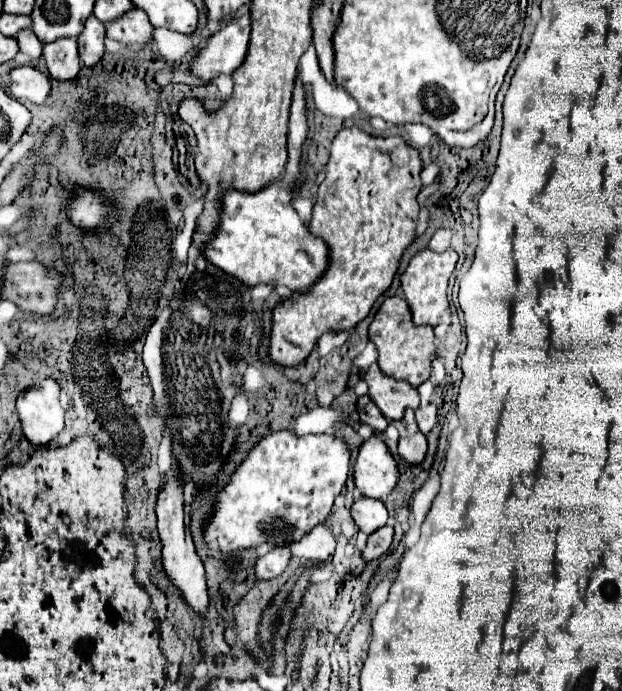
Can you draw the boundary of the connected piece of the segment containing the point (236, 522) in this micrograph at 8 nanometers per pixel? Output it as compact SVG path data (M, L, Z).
M279 430L269 436L265 436L243 460L243 464L237 468L229 484L219 492L215 514L205 524L205 542L211 544L215 540L217 548L223 554L237 552L241 548L257 548L265 544L271 536L271 542L289 544L297 542L303 534L307 534L313 526L323 522L327 514L331 512L331 506L335 498L341 494L341 488L345 486L347 474L349 474L349 460L351 450L343 438L337 438L333 434L307 434L307 436L295 436L293 432Z

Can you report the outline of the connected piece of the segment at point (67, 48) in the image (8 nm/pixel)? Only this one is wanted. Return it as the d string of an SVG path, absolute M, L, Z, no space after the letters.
M59 38L43 46L43 58L55 80L73 80L79 74L81 60L75 38Z

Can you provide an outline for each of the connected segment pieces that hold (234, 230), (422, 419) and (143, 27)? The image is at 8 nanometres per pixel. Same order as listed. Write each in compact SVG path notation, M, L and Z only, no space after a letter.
M301 78L295 82L291 118L289 118L289 162L285 176L279 178L273 186L263 188L261 192L227 192L223 196L223 212L215 238L205 246L205 256L211 264L219 266L227 274L235 276L247 286L271 284L287 286L293 292L307 292L319 276L323 276L329 262L327 242L311 234L307 224L299 218L291 206L293 186L299 184L301 170L301 146L307 140L307 96Z
M427 404L427 406L419 406L415 410L415 420L417 426L421 428L423 434L429 434L429 430L435 426L437 422L437 406L435 404Z
M139 8L127 10L123 16L119 16L119 20L107 22L107 36L123 44L145 46L151 40L151 34L153 34L153 26L147 14Z

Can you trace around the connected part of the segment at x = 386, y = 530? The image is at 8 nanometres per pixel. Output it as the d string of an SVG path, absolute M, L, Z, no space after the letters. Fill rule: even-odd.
M383 526L383 528L379 528L377 532L373 532L373 534L369 536L369 540L367 540L367 548L365 548L363 554L361 554L363 560L371 562L371 560L381 558L381 556L389 550L391 540L393 540L393 528L391 528L391 526Z

